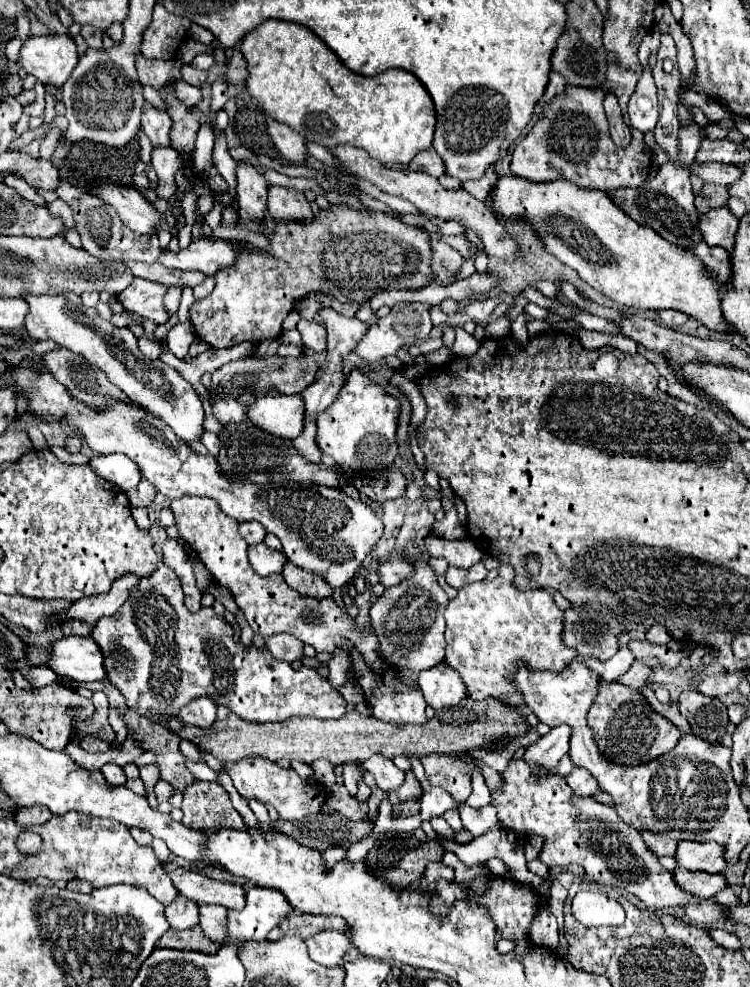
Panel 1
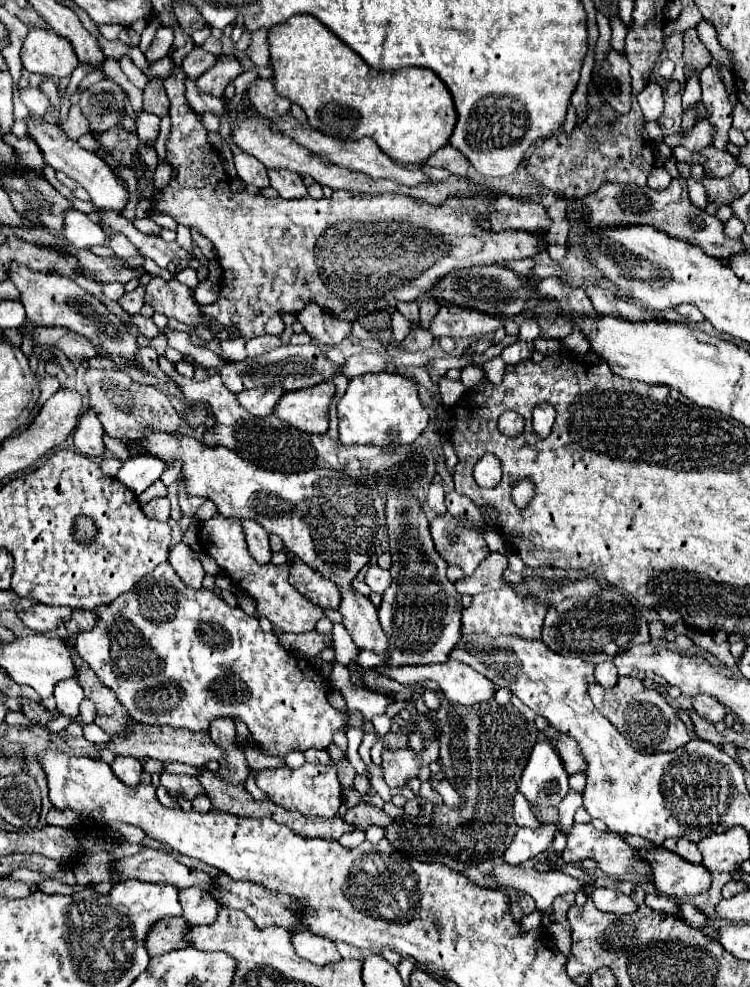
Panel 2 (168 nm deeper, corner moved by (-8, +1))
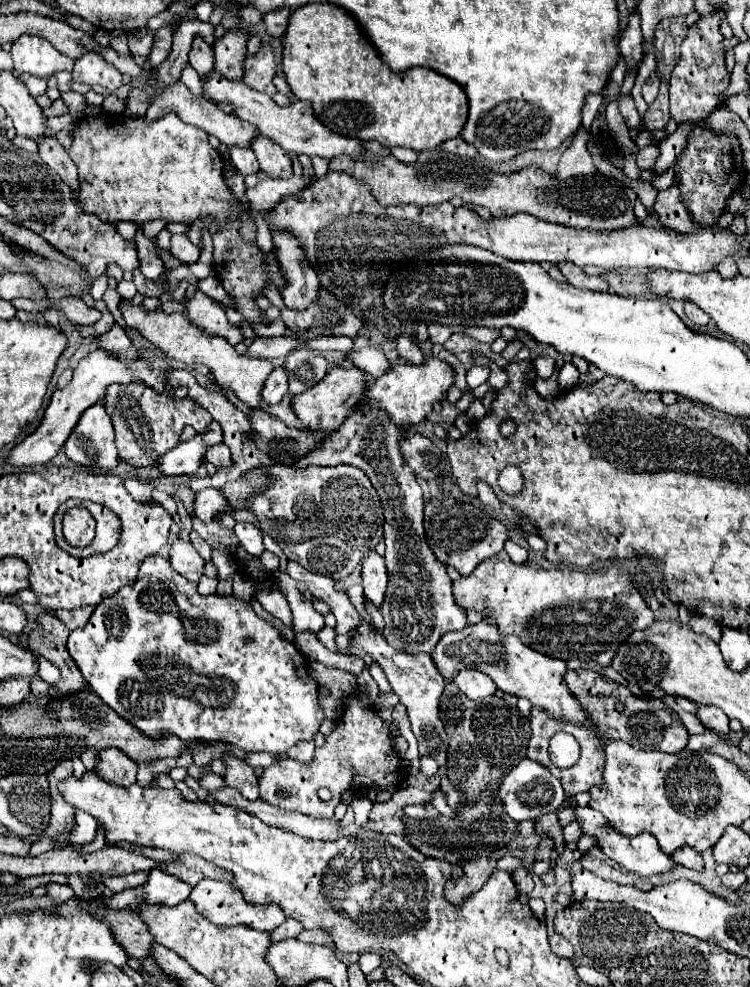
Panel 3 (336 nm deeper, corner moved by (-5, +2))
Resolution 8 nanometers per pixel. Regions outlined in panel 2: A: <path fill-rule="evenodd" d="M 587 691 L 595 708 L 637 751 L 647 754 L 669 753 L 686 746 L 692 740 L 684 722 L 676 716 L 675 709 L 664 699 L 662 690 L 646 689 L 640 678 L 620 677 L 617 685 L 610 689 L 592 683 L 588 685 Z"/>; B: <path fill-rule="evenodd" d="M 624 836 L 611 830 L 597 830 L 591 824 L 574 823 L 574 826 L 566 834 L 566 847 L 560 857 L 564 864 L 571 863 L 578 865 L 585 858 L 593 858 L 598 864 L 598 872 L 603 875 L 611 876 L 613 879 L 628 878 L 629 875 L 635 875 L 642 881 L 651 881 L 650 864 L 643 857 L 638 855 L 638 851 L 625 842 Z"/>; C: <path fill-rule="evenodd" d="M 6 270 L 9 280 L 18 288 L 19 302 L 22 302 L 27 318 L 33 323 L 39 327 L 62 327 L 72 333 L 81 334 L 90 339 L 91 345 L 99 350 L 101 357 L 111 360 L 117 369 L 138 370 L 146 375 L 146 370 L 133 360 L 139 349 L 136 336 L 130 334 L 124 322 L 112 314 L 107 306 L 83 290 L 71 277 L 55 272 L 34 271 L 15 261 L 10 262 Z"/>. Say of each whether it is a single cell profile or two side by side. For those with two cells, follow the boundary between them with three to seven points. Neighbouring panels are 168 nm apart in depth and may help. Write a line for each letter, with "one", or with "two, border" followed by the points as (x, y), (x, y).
A: one
B: one
C: one

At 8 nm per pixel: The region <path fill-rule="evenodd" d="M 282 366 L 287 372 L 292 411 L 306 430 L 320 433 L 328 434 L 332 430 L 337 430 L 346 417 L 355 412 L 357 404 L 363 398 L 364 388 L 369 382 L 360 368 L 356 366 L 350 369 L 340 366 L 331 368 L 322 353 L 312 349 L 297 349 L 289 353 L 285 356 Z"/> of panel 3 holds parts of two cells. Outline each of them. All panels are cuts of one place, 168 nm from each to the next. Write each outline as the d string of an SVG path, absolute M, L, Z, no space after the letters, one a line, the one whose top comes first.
M297 349L289 353L282 366L287 372L288 392L291 396L304 393L317 385L330 367L322 353L312 349Z
M340 366L329 367L327 374L317 385L307 389L304 393L292 396L292 411L295 412L300 425L304 425L306 430L331 433L332 430L337 430L341 426L346 417L355 412L357 404L363 398L363 391L368 382L363 370L356 366L350 369Z

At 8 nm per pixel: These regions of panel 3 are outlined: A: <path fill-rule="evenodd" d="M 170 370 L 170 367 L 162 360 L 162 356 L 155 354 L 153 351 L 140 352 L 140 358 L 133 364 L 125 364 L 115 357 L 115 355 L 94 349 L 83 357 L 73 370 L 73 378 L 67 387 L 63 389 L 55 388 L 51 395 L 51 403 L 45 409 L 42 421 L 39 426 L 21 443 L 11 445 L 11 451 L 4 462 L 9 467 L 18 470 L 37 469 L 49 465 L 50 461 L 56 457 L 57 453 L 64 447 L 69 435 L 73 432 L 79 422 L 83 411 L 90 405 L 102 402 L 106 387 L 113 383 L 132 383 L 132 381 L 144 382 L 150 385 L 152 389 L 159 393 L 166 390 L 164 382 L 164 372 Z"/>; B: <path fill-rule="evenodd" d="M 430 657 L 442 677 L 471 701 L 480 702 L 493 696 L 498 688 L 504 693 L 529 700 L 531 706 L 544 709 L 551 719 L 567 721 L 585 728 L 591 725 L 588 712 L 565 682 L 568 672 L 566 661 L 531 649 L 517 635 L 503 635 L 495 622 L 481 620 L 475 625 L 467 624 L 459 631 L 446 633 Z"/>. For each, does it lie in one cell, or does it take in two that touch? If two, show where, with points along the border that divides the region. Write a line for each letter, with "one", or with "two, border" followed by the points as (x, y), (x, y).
A: one
B: two, border (447, 680), (461, 668), (469, 667), (483, 672), (496, 687)

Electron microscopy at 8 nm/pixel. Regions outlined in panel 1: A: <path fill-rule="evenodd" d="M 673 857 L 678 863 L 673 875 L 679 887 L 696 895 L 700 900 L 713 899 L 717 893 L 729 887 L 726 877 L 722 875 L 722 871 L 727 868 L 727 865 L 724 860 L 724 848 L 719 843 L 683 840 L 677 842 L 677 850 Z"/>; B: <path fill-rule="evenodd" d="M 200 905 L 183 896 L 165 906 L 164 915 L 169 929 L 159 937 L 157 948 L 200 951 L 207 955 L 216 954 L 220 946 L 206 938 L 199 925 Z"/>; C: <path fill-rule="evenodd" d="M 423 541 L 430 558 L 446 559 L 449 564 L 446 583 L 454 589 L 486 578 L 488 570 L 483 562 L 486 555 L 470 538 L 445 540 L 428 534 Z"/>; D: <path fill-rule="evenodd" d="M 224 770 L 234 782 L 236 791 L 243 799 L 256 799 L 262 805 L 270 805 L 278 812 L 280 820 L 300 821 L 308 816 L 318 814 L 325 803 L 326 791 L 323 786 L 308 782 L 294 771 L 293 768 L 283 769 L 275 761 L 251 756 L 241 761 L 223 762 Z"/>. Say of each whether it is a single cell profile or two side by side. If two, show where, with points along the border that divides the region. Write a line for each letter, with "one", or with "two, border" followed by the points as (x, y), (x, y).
A: two, border (677, 866), (690, 870), (721, 873)
B: two, border (198, 925), (194, 924), (178, 931), (173, 931), (169, 928)
C: two, border (482, 562), (478, 561), (467, 567), (449, 566)
D: one

